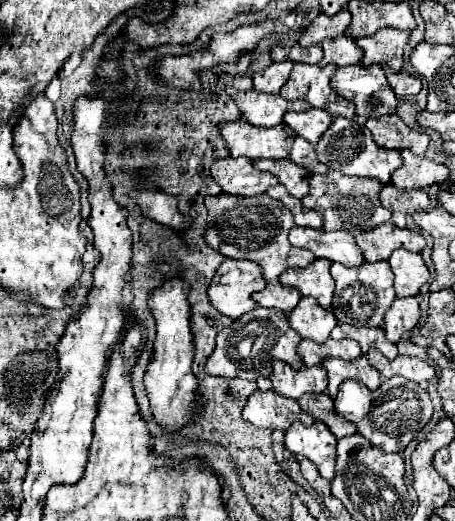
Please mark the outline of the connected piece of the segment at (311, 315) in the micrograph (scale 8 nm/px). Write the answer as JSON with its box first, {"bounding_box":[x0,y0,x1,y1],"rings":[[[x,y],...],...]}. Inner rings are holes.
{"bounding_box":[287,298,337,344],"rings":[[[301,298],[299,304],[287,314],[289,326],[307,340],[313,340],[317,344],[325,342],[331,334],[331,330],[337,326],[337,320],[329,310],[321,310],[313,298]]]}

